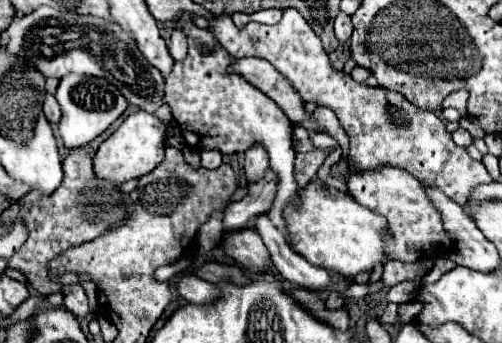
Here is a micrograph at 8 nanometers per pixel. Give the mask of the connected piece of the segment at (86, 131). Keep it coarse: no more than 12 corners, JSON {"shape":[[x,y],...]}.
{"shape":[[63,76],[65,148],[85,146],[127,108],[111,82]]}

